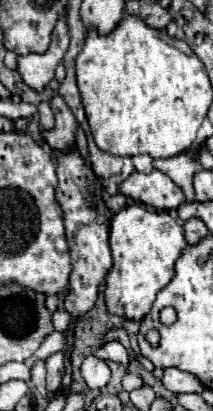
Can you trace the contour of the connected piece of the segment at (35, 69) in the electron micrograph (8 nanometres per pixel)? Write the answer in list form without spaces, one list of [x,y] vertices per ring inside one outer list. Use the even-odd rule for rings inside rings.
[[[59,18],[51,44],[45,54],[25,54],[17,58],[17,72],[27,86],[35,92],[41,92],[55,78],[55,68],[63,60],[63,54],[69,48],[69,32],[65,18]]]

